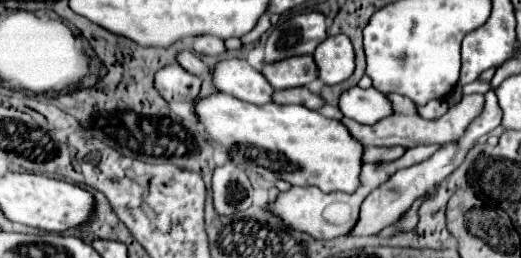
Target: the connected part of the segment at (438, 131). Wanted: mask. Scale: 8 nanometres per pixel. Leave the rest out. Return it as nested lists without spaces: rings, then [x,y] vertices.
[[[386,93],[386,97],[394,105],[394,111],[392,111],[392,115],[388,115],[386,119],[382,119],[378,123],[362,125],[362,123],[356,123],[356,121],[346,119],[346,117],[342,119],[342,123],[346,125],[350,135],[354,135],[354,139],[360,139],[360,143],[364,147],[394,147],[394,145],[402,145],[406,149],[412,149],[412,147],[418,147],[418,145],[458,141],[466,133],[468,123],[472,123],[472,119],[476,119],[482,113],[482,103],[484,103],[482,93],[466,95],[456,105],[450,105],[448,113],[444,117],[440,117],[436,121],[426,121],[426,119],[422,119],[418,115],[418,109],[410,99],[406,99],[406,97],[398,95],[398,93]]]

